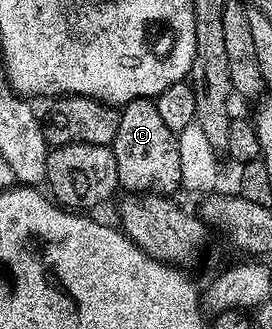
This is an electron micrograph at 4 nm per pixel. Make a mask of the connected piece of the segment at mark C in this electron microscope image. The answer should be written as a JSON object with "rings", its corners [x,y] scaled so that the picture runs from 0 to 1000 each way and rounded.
{"rings":[[[496,301],[438,328],[434,404],[408,435],[434,502],[441,568],[471,587],[629,596],[665,578],[669,498],[654,492],[651,401],[596,371],[559,301]]]}

